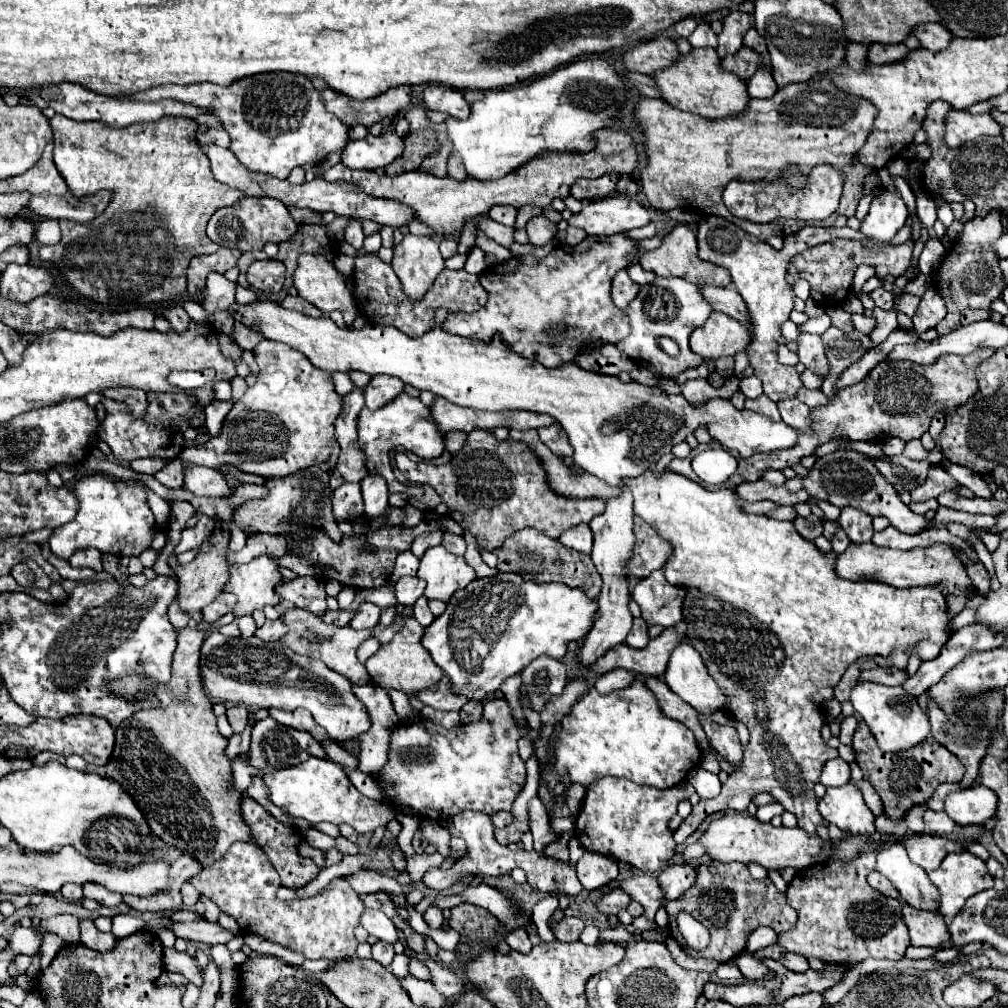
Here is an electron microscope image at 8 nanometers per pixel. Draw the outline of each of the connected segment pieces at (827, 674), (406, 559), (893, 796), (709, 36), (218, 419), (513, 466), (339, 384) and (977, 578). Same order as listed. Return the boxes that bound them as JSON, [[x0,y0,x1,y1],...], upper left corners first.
[[627,470,953,844],[391,550,419,582],[853,722,965,820],[687,22,717,48],[205,400,233,436],[395,430,605,550],[331,372,355,396],[959,552,989,594]]

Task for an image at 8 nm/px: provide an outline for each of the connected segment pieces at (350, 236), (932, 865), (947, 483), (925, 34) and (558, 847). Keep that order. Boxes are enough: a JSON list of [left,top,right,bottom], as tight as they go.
[[344,219,365,251],[905,834,961,872],[911,466,959,502],[915,24,953,52],[543,832,574,861]]

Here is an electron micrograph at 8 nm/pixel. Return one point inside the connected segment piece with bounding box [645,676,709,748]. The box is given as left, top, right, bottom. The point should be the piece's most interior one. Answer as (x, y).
(671, 704)

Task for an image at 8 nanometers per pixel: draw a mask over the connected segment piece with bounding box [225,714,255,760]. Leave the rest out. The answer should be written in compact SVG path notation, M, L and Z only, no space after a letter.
M249 714L249 722L247 722L247 730L243 730L241 734L233 734L229 738L229 746L227 746L227 756L233 760L237 754L243 754L249 750L249 740L251 740L251 728L253 728L255 720L253 714Z

